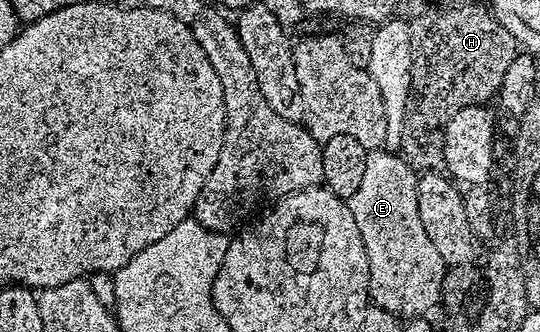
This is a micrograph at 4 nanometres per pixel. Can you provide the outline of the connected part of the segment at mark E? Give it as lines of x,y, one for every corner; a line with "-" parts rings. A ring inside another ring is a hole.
385,148
367,152
360,187
356,187
356,191
348,198
352,219
356,219
356,227
360,229
368,255
371,302
394,313
390,315
398,315
398,312
405,307
406,301
414,301
417,297
420,304
434,306
437,306
442,298
440,279
444,267
441,264
440,251
436,251
432,239
428,239
428,231
424,231
424,223
420,223
418,173
412,166
414,165
404,156
394,151
387,151

